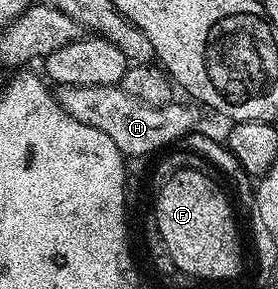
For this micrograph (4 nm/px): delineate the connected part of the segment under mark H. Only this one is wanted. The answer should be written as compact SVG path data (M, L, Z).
M98 85L55 86L53 93L54 100L58 102L60 109L64 109L64 113L68 113L68 117L76 117L76 121L84 121L84 125L92 125L92 129L100 129L100 133L108 133L108 137L112 137L112 141L116 141L116 149L120 149L123 156L126 157L131 157L130 155L150 155L153 151L158 150L158 152L161 152L163 149L177 144L179 140L185 138L187 134L193 132L199 126L197 125L199 111L197 106L191 105L189 102L186 102L186 104L171 101L165 103L162 107L153 107L147 103L141 103L118 85L113 87L100 87Z

